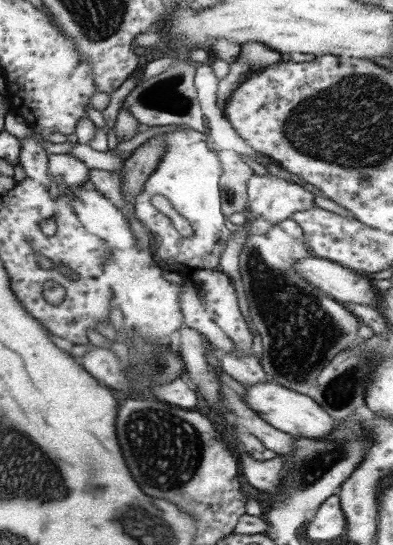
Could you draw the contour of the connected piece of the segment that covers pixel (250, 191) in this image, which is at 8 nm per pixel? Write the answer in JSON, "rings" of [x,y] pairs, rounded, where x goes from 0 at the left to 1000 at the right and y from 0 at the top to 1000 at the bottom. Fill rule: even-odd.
{"rings":[[[646,319],[628,336],[628,360],[631,378],[639,393],[651,402],[677,402],[692,413],[702,413],[707,407],[743,400],[748,391],[758,387],[784,387],[784,383],[799,383],[809,380],[802,374],[799,360],[794,352],[784,352],[768,341],[738,336],[700,325],[697,321],[651,321]]]}

